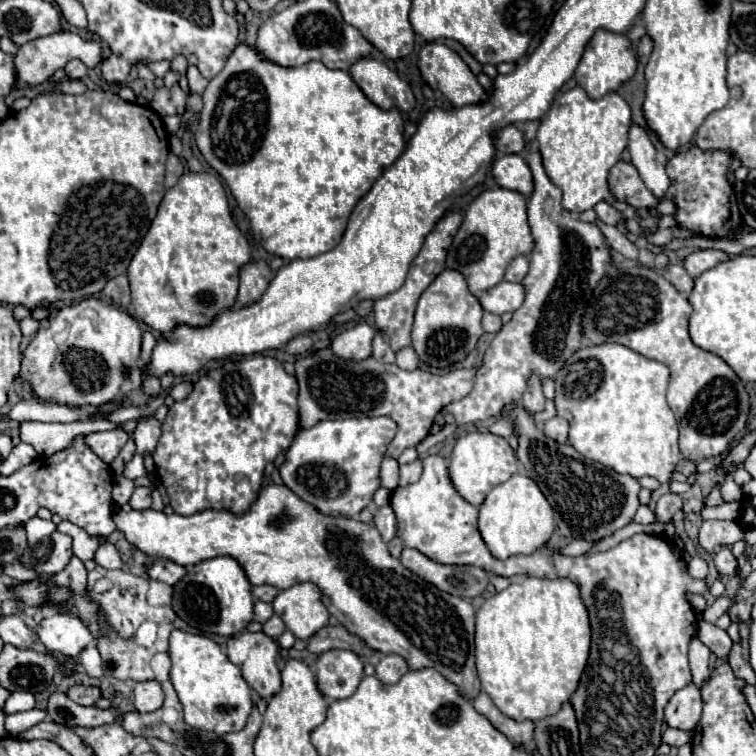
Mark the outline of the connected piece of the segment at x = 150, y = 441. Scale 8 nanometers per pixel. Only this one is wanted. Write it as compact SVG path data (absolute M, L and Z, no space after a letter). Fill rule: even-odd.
M149 416L139 420L135 432L133 432L133 440L137 444L137 454L153 454L153 450L157 448L161 436L161 424Z

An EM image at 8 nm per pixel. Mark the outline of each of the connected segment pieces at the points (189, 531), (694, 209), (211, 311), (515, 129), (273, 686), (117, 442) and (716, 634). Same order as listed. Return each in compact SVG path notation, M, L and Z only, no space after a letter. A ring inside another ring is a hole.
M265 486L259 490L259 496L257 500L251 504L251 508L245 512L245 514L233 514L231 510L203 510L203 512L197 512L193 516L181 516L181 514L163 514L163 512L155 512L155 510L117 510L115 516L113 516L117 528L125 534L127 542L137 546L139 550L143 550L147 556L151 558L169 558L181 566L193 566L193 564L199 564L203 560L209 560L209 558L215 558L215 556L231 556L235 558L243 570L247 572L247 578L253 586L259 586L259 584L269 584L269 586L275 586L277 590L287 590L295 584L301 584L301 582L311 582L315 584L319 590L321 590L321 602L325 604L325 608L329 610L331 616L335 616L339 620L341 626L345 626L351 634L357 634L371 650L377 650L377 652L383 652L383 654L399 654L405 658L409 670L423 670L423 668L435 668L437 672L441 672L449 682L453 682L457 686L457 690L467 698L467 700L473 700L477 694L479 694L479 678L477 678L477 670L475 670L475 644L473 644L473 632L475 632L475 610L473 606L459 598L459 596L451 596L447 592L441 592L439 588L435 588L433 584L421 580L419 576L415 576L411 570L407 570L397 558L393 558L387 550L387 544L383 542L383 538L379 536L377 528L373 524L363 524L359 520L353 520L353 518L331 518L331 516L325 516L321 512L317 512L311 504L307 504L305 500L297 498L287 486Z
M697 146L675 154L667 164L667 174L671 178L671 188L667 198L671 198L677 206L675 220L679 226L693 230L695 234L709 238L725 238L731 228L741 226L741 216L735 202L733 186L725 180L731 158L725 152L703 152Z
M185 172L179 182L165 192L159 212L131 260L131 304L135 316L161 334L169 334L177 324L207 326L237 300L239 268L249 260L247 238L229 214L227 194L219 178L207 172Z
M507 126L499 130L495 146L501 154L521 154L521 150L525 148L523 130L519 126Z
M243 632L241 636L231 638L227 642L227 656L241 668L245 682L261 698L271 698L281 690L277 644L263 632Z
M111 430L111 432L95 432L95 434L87 434L85 436L85 444L105 462L111 464L115 460L115 456L119 454L119 450L125 446L127 442L127 434L123 430Z
M699 620L699 640L705 646L709 646L709 650L721 660L727 660L731 646L733 646L733 640L729 638L729 634L723 628L719 628L711 622L705 622L705 620Z

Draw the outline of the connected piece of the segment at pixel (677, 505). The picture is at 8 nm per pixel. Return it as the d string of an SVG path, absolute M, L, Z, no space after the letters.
M673 492L663 494L663 496L657 500L657 506L655 506L655 518L657 518L657 522L661 522L661 524L671 522L673 514L675 514L677 510L681 510L681 506L683 506L683 502L681 502L681 498L679 498L677 494L673 494Z

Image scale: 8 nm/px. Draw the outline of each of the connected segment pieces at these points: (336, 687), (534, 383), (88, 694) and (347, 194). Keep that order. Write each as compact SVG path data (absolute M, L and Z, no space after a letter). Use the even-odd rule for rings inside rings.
M327 650L319 656L317 668L319 690L331 700L349 698L363 678L363 662L351 650Z
M537 376L531 378L529 390L523 394L521 406L523 406L529 414L535 414L535 412L545 410L545 398L543 398L543 392L541 392L541 380L539 380Z
M71 686L69 690L67 690L67 696L73 700L73 702L77 702L77 704L81 704L81 706L93 706L95 704L95 700L99 700L101 698L101 692L99 692L99 688L95 688L95 686Z
M245 42L235 48L235 52L229 56L225 68L209 82L207 90L203 92L203 102L205 102L205 108L201 110L201 120L199 120L199 128L197 128L197 134L195 134L195 140L197 140L201 154L205 156L209 166L213 170L217 170L219 176L229 186L239 208L249 218L253 236L259 240L259 244L269 254L281 256L285 260L311 258L311 256L333 250L333 246L337 246L343 238L349 214L355 208L355 204L369 192L369 188L383 174L383 170L389 168L401 156L401 152L405 150L401 112L399 110L383 112L379 106L369 102L345 70L329 70L323 62L309 62L309 66L305 64L305 66L297 66L297 68L283 68L283 66L265 62L261 58L261 54L255 48L249 48Z

